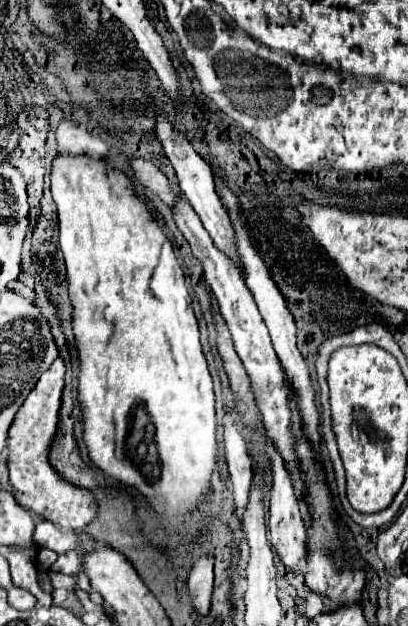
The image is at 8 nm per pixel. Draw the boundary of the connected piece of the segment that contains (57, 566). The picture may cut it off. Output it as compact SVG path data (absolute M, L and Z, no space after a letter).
M68 552L68 556L58 556L58 560L48 570L50 572L62 572L62 574L78 574L80 572L78 552Z

